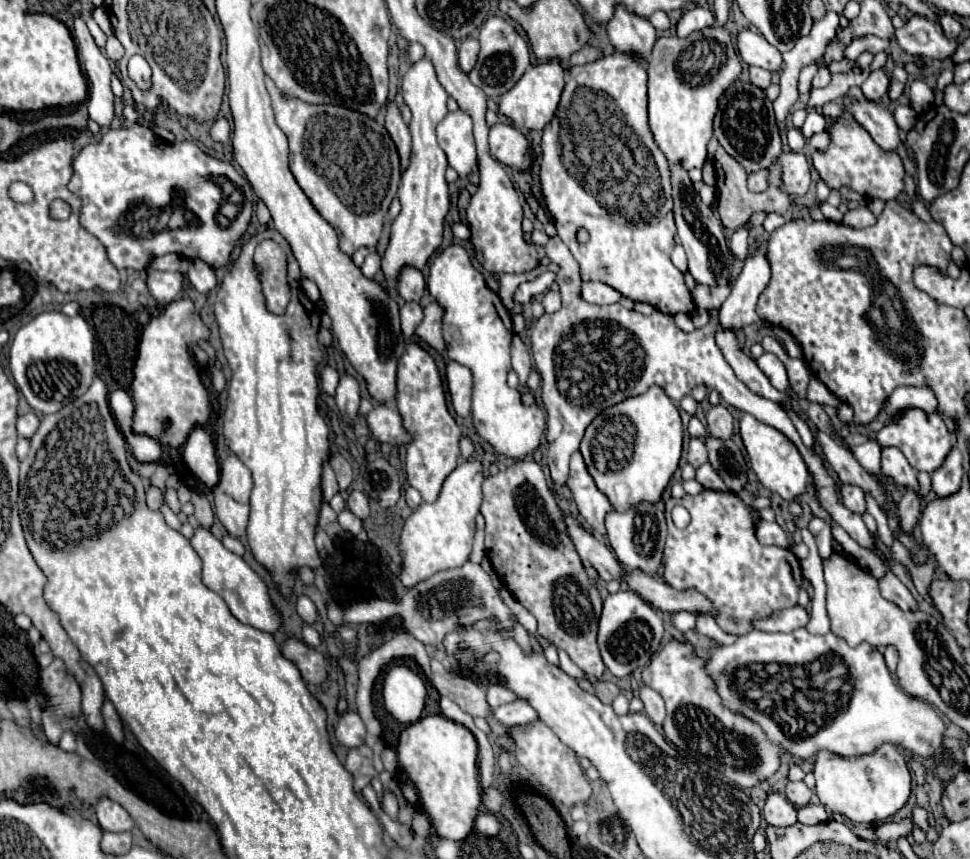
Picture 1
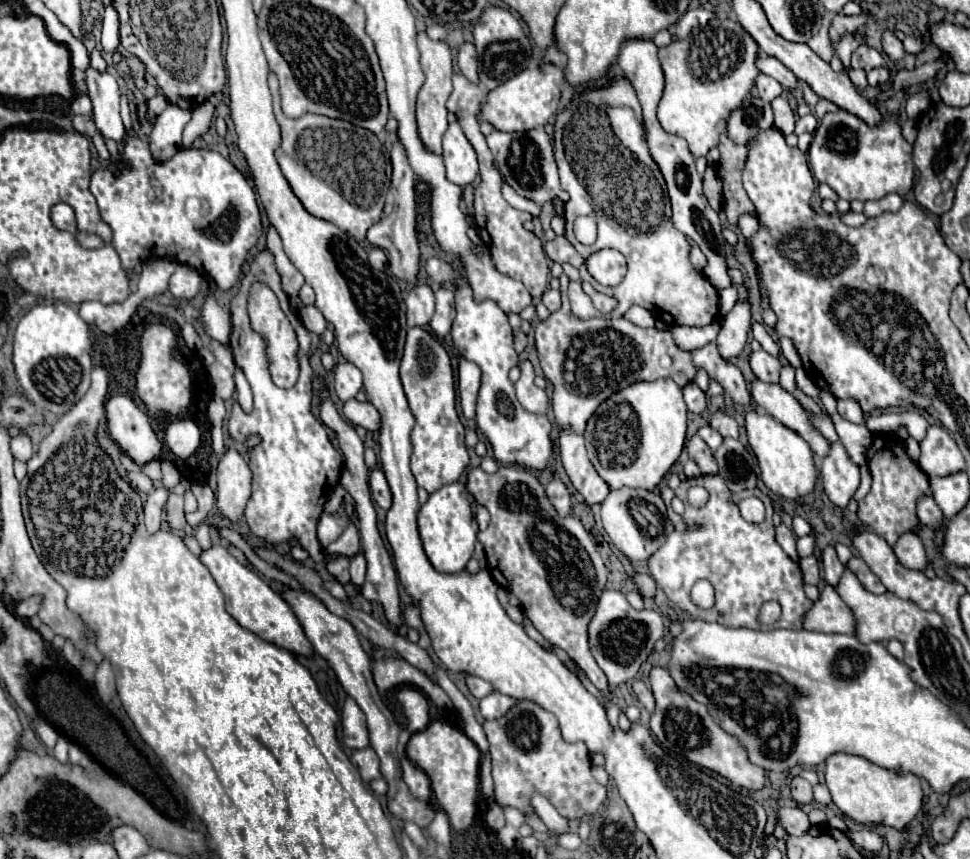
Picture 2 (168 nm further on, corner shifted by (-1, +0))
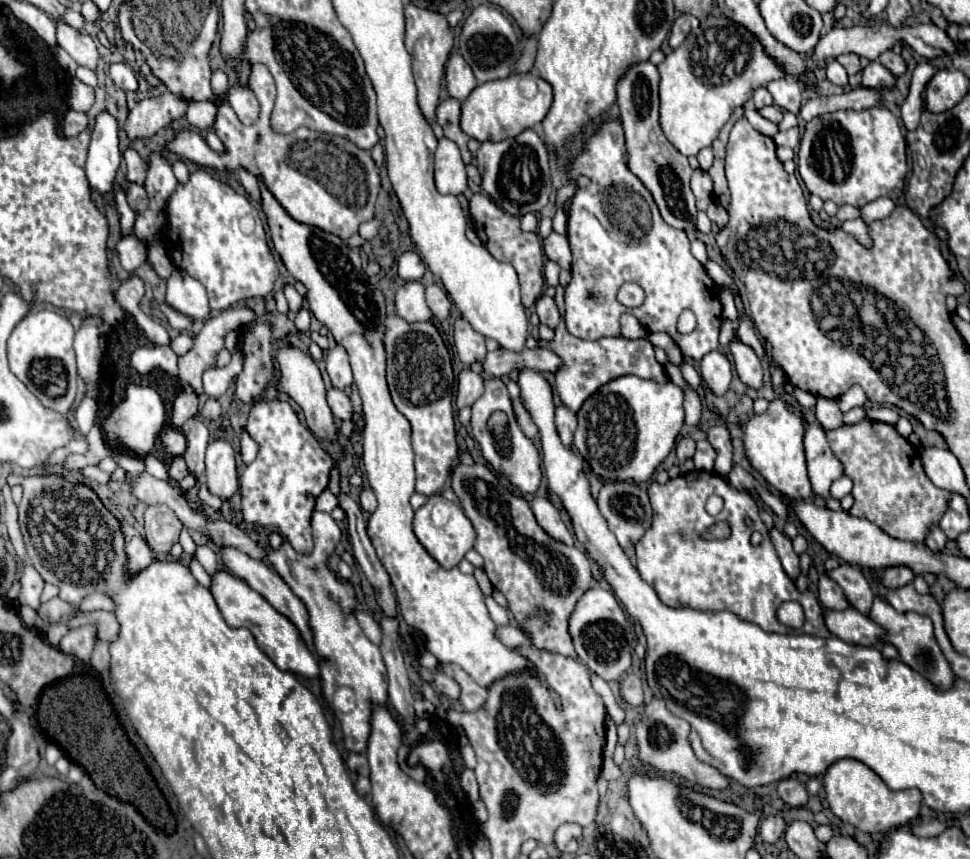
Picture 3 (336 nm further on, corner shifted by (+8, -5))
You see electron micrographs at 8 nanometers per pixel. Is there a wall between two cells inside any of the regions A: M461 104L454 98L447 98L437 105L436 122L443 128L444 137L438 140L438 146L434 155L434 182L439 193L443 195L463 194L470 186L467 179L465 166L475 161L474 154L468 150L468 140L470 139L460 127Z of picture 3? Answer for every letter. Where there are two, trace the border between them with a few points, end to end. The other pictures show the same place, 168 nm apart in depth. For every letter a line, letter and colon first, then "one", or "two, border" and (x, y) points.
A: two, border (444, 137), (450, 139), (456, 145), (462, 161), (466, 164)

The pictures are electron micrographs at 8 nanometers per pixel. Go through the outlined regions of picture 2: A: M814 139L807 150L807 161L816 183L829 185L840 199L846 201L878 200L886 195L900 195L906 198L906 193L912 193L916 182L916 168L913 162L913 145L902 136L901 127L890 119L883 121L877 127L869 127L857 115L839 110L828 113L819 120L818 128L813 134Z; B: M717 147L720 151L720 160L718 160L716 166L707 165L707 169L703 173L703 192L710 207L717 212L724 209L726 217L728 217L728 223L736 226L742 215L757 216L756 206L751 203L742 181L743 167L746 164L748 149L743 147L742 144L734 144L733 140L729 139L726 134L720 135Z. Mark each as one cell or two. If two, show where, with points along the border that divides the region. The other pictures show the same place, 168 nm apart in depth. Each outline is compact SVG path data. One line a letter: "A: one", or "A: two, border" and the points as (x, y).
A: one
B: two, border (715, 166), (714, 169), (722, 185), (723, 208)

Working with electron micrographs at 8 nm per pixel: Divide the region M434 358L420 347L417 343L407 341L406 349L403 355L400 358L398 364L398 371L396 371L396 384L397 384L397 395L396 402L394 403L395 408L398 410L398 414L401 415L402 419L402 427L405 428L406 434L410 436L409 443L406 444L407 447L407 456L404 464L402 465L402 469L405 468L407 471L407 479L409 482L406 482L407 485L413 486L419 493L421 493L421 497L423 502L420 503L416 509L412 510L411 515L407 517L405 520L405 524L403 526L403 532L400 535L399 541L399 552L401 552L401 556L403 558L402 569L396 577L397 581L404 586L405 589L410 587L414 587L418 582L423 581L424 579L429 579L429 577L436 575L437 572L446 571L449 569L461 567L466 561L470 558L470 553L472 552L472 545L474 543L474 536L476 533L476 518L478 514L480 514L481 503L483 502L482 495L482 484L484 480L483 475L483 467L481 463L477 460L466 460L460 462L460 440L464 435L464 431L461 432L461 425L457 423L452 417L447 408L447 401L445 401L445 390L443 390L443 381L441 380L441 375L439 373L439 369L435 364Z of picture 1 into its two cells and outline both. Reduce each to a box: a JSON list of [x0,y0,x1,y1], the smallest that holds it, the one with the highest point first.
[[394,341,464,503],[396,461,483,589]]

